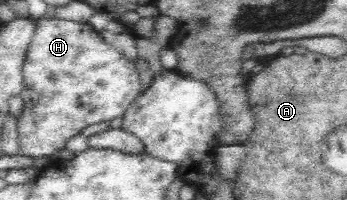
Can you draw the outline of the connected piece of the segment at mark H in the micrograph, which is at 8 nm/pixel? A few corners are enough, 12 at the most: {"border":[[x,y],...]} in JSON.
{"border":[[39,18],[18,153],[52,157],[141,94],[90,24]]}

